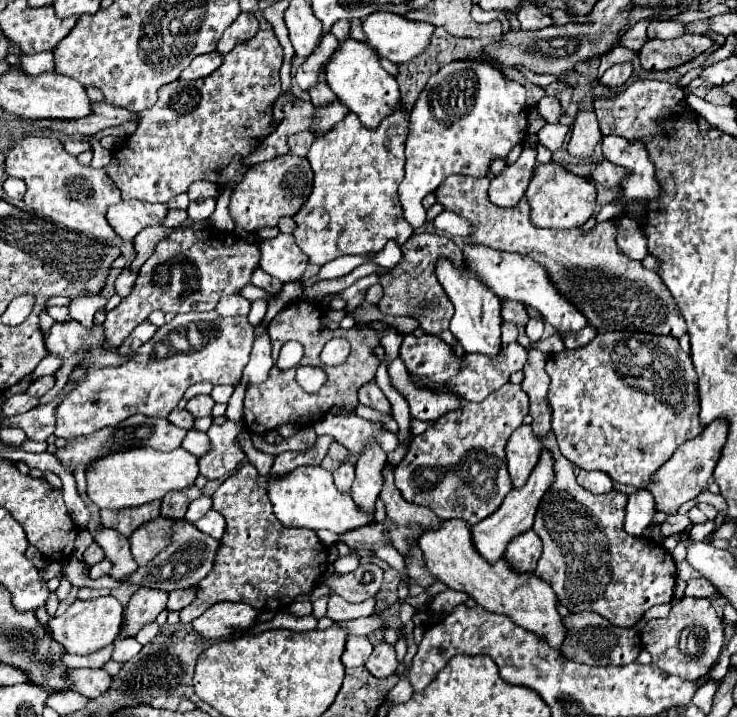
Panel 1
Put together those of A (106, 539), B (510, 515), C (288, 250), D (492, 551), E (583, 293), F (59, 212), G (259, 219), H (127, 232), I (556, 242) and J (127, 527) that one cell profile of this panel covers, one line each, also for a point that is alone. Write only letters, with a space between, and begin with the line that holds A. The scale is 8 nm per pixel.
A
B D
C
E I
F
G
H
J

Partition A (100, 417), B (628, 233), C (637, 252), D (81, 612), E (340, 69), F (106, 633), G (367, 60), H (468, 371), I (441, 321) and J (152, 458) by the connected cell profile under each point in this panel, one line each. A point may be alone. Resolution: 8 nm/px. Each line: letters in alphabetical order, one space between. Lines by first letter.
A
B C
D F
E G
H
I
J

